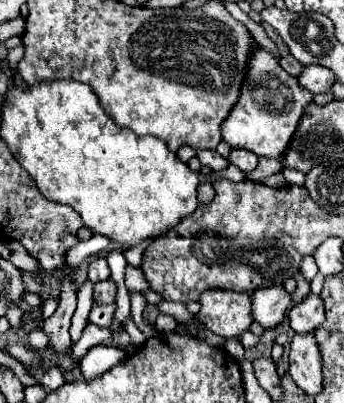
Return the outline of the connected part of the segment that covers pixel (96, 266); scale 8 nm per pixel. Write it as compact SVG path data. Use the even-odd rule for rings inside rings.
M98 257L98 259L94 259L94 261L90 263L90 273L88 273L88 277L90 277L92 283L98 283L98 281L104 281L104 279L110 277L110 267L108 267L108 263L106 263L104 257Z

